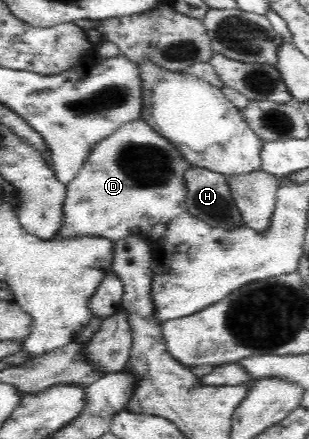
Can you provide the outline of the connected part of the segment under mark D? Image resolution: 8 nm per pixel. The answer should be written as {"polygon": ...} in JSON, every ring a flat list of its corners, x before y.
{"polygon":[[146,121,120,126,90,154,80,173,66,184,62,226,54,237,97,236,115,243,129,236,146,236,155,224,167,223,187,210,185,175,192,165]]}

